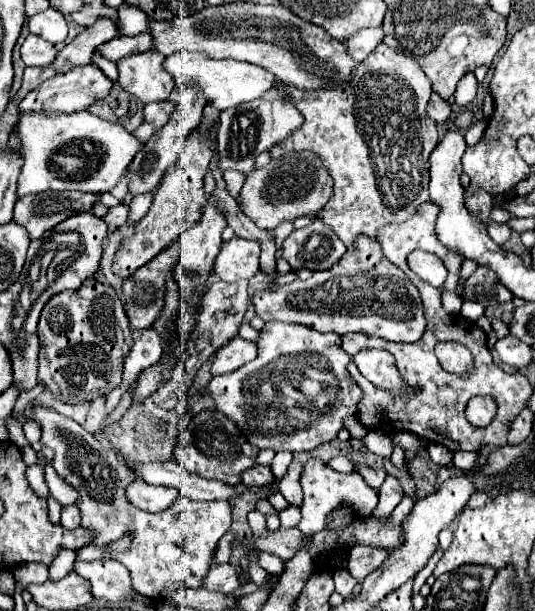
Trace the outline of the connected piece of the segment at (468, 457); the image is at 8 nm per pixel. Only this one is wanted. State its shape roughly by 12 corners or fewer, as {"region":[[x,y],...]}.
{"region":[[454,452],[452,464],[458,470],[470,468],[474,452]]}

